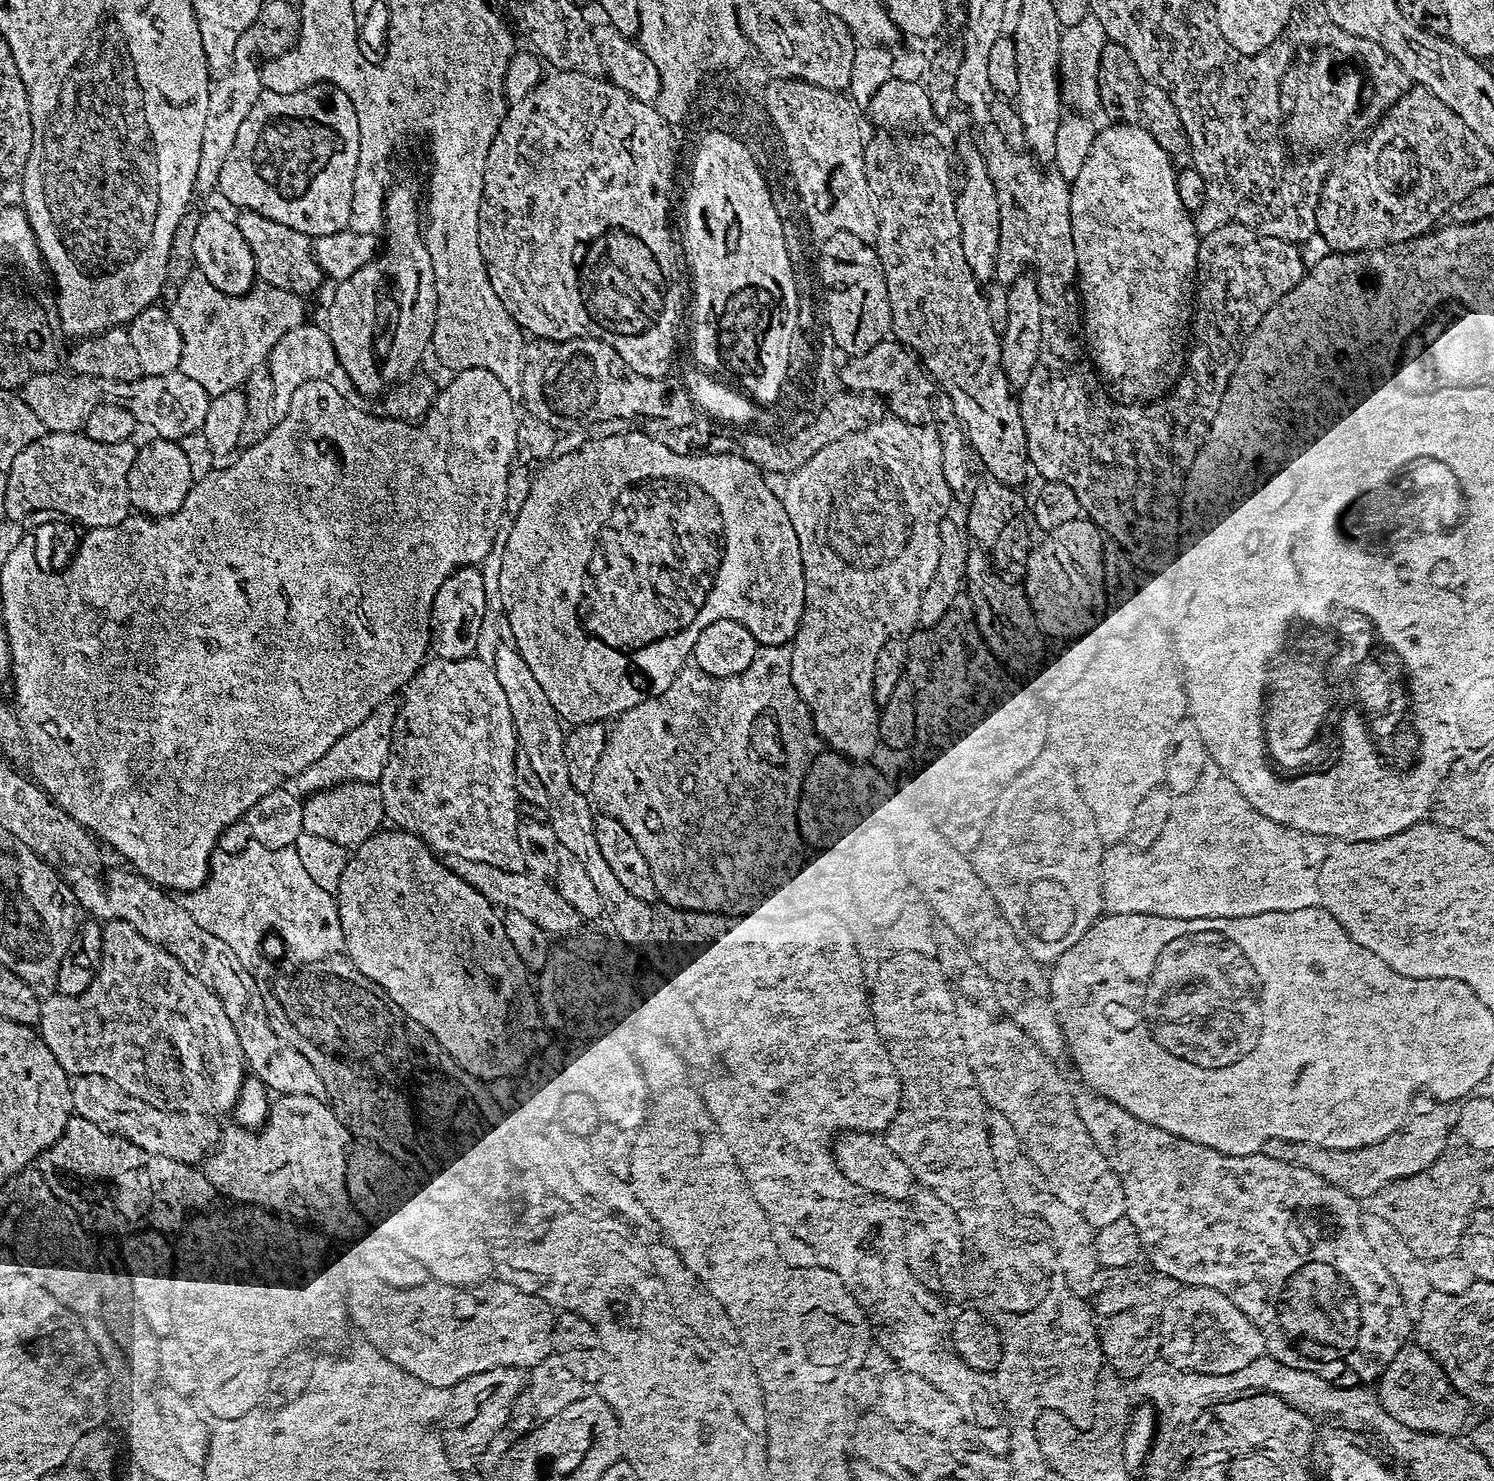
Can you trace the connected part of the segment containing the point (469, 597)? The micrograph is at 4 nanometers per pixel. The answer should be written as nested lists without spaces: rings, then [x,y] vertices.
[[[479,567],[457,568],[438,586],[432,603],[431,651],[440,658],[469,659],[478,646],[478,634],[482,634],[482,618],[486,614],[486,590],[484,573]]]

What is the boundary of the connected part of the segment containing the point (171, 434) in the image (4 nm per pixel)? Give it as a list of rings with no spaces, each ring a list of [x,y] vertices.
[[[64,370],[38,374],[34,378],[30,378],[30,382],[24,384],[22,398],[26,402],[26,406],[30,406],[30,410],[43,422],[45,429],[49,432],[81,431],[92,411],[107,401],[109,404],[120,404],[123,408],[129,408],[134,414],[137,425],[144,427],[145,424],[146,427],[153,428],[156,431],[153,433],[159,439],[177,442],[183,436],[189,436],[203,429],[210,399],[208,392],[202,390],[202,386],[198,386],[198,382],[194,382],[194,378],[185,376],[179,371],[171,372],[168,376],[143,375],[140,379],[131,380],[127,384],[126,382],[118,382],[117,380],[96,380],[93,376],[78,376],[69,374]]]

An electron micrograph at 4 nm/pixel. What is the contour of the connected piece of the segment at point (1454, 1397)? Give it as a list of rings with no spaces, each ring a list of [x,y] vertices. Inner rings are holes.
[[[1406,1346],[1386,1366],[1378,1381],[1378,1399],[1390,1418],[1410,1426],[1415,1432],[1455,1437],[1468,1420],[1469,1397],[1456,1391],[1431,1352],[1419,1346]]]

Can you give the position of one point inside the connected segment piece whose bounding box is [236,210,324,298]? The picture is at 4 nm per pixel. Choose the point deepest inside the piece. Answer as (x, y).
(284, 260)

